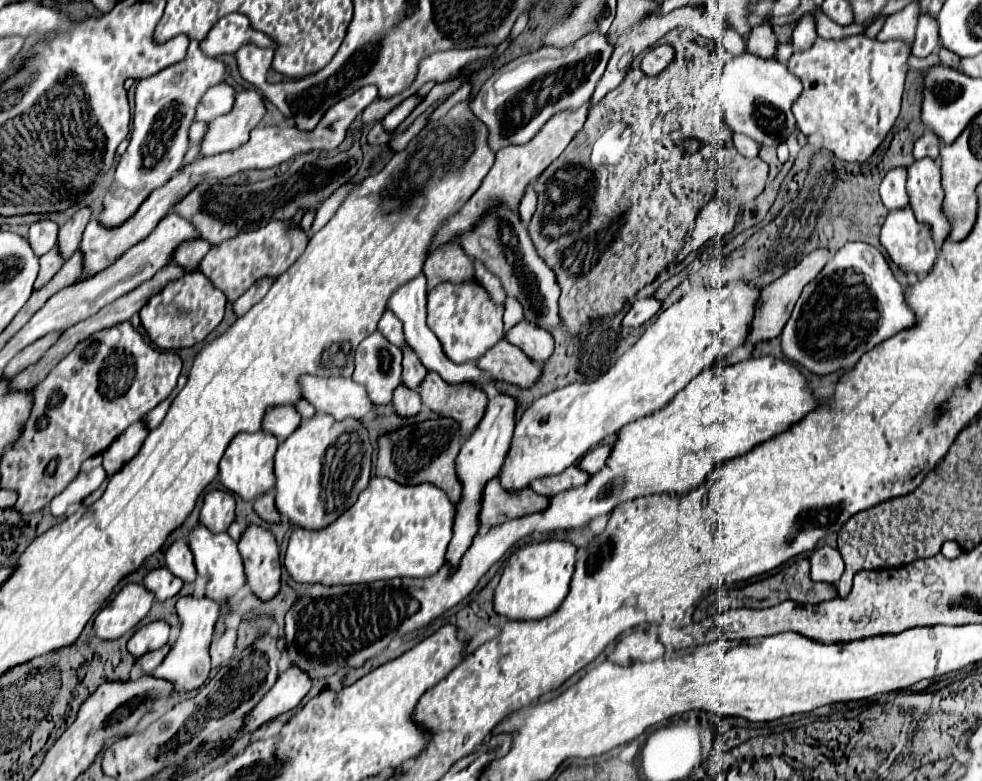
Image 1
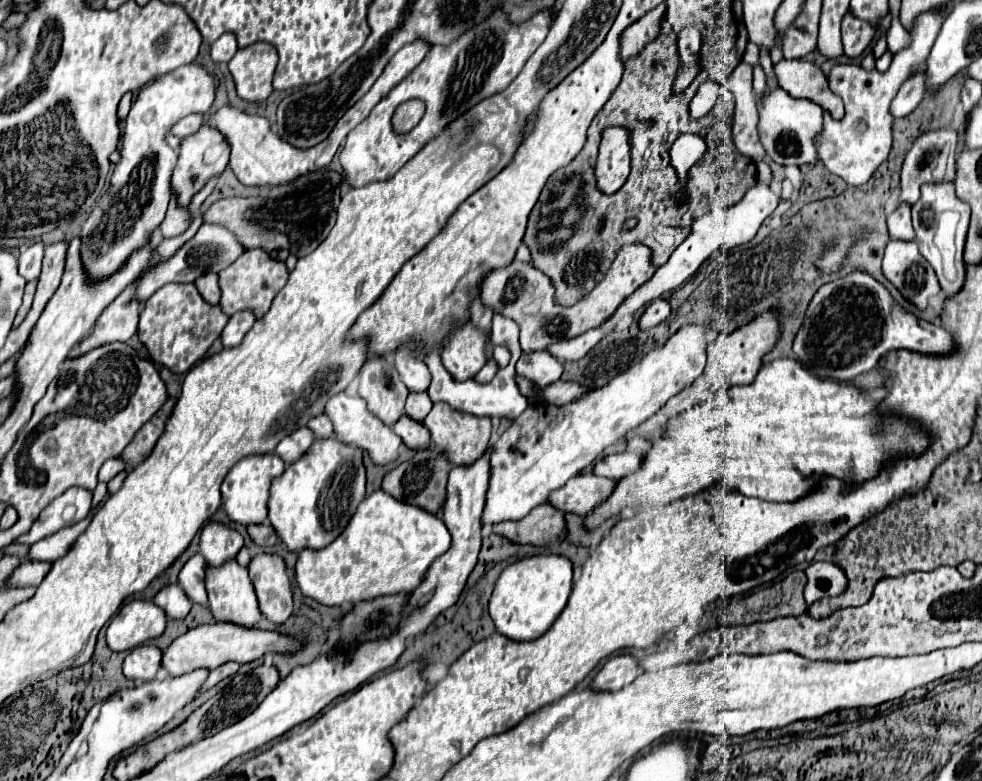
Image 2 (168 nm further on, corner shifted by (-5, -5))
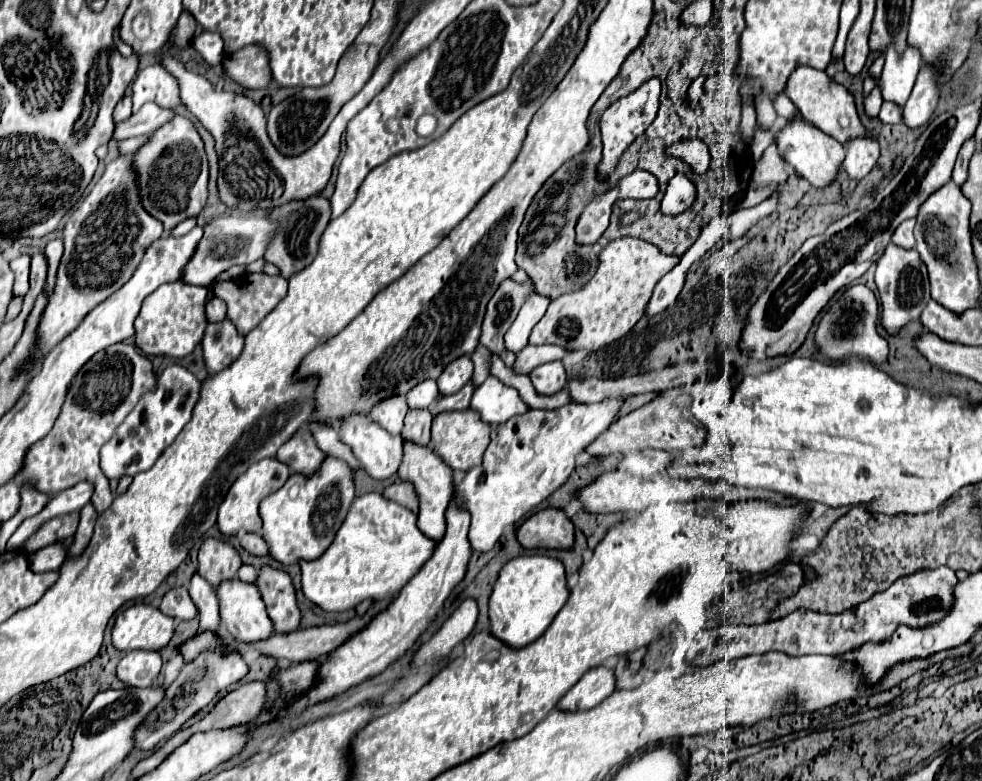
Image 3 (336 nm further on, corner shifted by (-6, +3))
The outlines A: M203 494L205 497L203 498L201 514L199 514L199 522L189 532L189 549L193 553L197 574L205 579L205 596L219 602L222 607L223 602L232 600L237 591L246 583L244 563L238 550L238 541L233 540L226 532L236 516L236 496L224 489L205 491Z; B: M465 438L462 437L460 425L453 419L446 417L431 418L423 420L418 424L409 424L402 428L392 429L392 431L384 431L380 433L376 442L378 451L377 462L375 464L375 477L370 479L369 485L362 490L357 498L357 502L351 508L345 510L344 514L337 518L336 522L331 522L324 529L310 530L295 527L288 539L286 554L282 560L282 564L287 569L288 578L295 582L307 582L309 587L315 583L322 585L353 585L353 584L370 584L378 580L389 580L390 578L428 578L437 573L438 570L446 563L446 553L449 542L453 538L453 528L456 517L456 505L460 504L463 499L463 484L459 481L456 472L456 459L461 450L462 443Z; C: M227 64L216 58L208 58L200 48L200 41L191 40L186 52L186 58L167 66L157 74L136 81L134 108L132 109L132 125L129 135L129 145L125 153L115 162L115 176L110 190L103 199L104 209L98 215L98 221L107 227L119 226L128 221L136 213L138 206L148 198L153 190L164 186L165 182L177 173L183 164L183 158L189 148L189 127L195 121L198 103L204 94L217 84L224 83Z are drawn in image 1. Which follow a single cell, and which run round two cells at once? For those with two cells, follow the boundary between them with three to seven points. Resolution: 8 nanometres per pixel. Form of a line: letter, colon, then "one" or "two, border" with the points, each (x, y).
A: two, border (199, 520), (213, 532), (225, 532)
B: two, border (376, 476), (392, 478), (399, 484), (419, 484), (428, 481), (442, 489), (455, 505)
C: one

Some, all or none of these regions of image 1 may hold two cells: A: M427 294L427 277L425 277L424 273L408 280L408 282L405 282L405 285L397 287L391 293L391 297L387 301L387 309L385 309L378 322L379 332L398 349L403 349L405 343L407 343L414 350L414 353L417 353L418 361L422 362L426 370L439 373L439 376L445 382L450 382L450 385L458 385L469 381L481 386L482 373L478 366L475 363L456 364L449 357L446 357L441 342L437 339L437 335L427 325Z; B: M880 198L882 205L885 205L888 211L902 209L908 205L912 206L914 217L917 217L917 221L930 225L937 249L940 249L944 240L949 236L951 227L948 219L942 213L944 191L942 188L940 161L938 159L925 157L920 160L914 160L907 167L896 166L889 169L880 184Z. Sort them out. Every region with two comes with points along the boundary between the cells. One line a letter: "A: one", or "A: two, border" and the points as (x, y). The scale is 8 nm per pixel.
A: two, border (387, 309), (401, 322), (406, 342)
B: two, border (906, 167), (905, 188), (910, 204)

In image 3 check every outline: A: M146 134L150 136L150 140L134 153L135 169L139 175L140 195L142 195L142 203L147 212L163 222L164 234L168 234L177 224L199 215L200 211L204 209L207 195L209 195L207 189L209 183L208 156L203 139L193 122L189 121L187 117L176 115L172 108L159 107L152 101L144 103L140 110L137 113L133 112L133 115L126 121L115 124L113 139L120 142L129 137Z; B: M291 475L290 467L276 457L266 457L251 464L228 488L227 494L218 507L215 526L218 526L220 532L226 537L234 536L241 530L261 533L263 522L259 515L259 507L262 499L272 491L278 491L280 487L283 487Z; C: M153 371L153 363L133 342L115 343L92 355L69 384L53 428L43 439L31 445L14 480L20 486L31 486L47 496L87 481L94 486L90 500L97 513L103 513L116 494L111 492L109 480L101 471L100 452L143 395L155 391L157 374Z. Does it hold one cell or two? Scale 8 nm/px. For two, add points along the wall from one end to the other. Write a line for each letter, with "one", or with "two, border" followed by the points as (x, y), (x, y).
A: two, border (176, 115), (162, 126), (149, 135)
B: one
C: one

